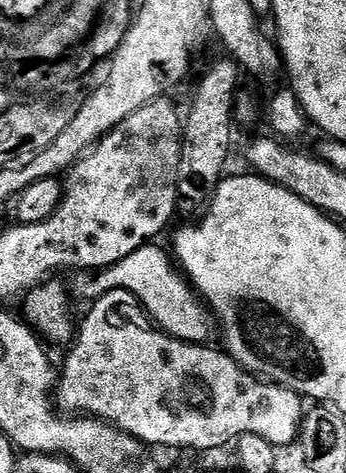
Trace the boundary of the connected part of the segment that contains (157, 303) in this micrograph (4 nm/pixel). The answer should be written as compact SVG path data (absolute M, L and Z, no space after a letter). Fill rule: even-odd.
M151 243L132 251L128 259L97 271L78 271L73 274L74 282L69 282L68 293L75 302L93 303L113 289L123 289L134 296L142 305L147 317L163 333L177 341L187 341L193 345L204 345L213 342L216 337L216 322L205 301L194 291L194 286L180 272L179 266L166 253Z

